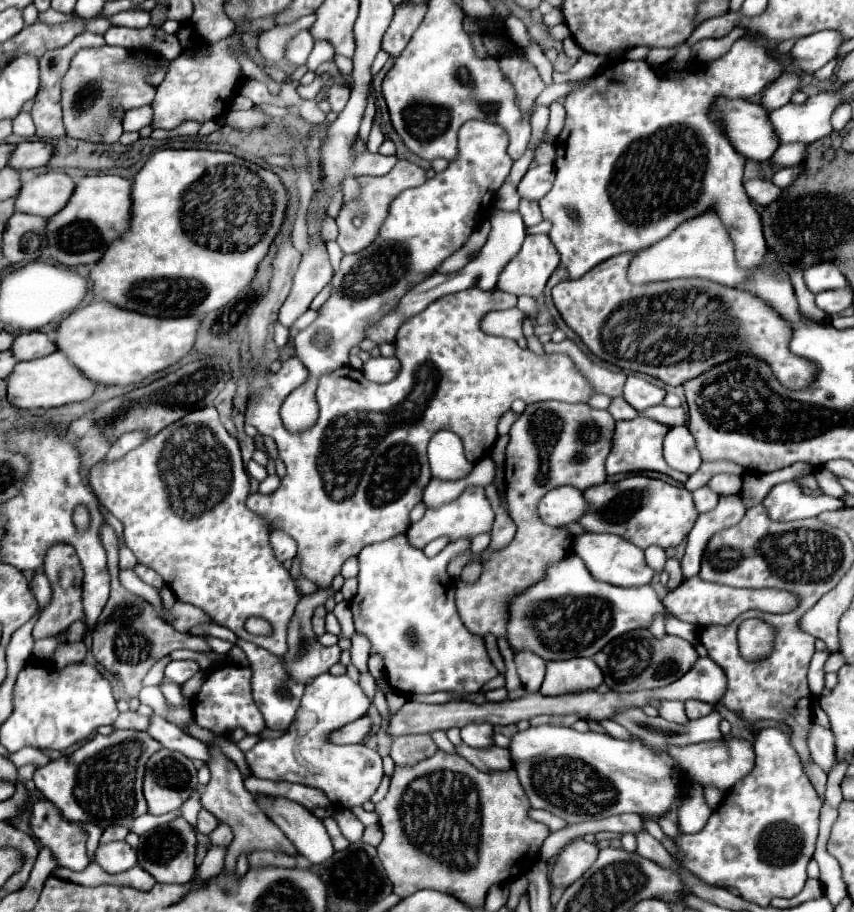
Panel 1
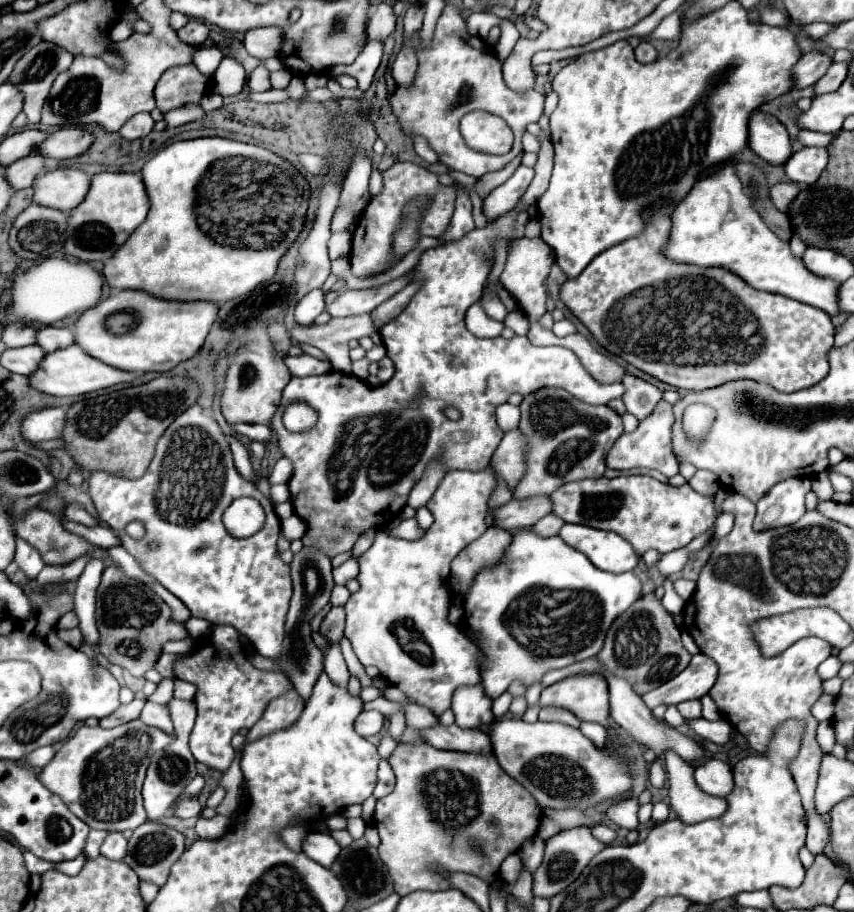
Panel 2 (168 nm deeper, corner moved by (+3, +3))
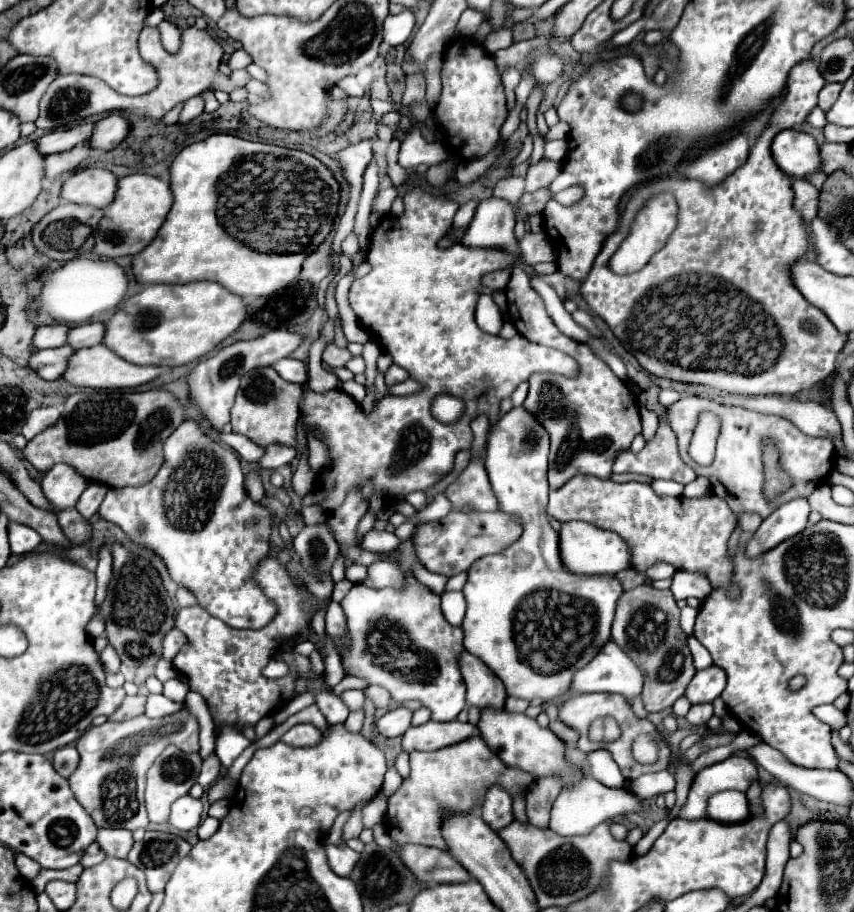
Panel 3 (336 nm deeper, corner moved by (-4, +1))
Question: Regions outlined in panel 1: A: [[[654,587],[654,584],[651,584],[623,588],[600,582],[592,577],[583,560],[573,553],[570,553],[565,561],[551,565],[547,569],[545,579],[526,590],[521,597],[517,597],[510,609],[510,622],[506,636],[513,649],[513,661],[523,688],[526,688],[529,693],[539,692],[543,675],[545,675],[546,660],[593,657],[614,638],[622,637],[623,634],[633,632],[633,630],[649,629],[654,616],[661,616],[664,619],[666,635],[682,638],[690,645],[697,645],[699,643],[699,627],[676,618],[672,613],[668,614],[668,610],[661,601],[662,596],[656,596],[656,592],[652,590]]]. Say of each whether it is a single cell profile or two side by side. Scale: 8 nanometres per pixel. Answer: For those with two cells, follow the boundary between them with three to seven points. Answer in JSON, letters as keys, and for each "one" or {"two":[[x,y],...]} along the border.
{"A":{"two":[[513,649],[527,648],[545,660]]}}

